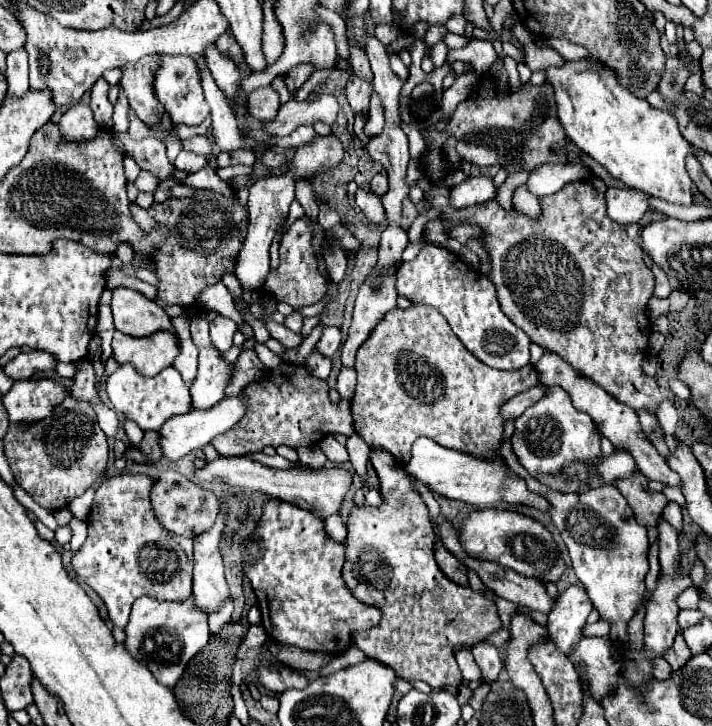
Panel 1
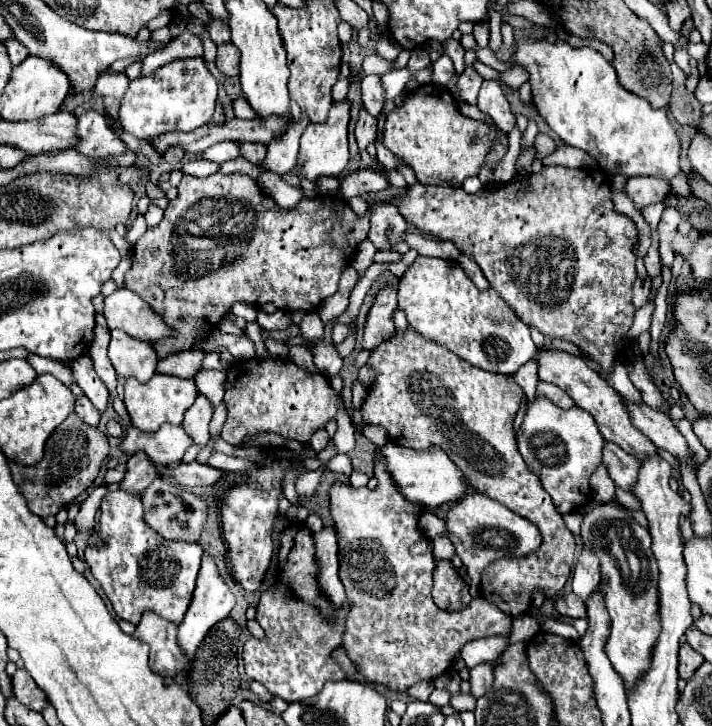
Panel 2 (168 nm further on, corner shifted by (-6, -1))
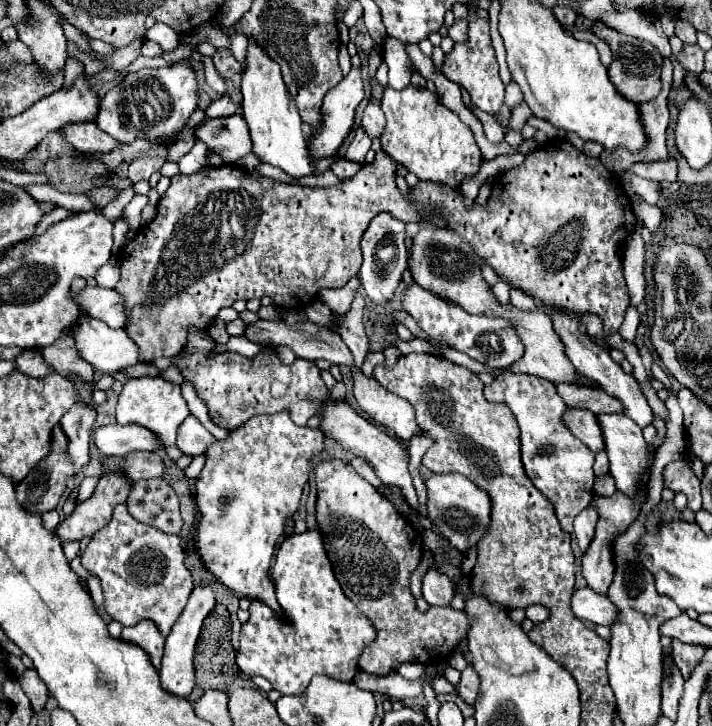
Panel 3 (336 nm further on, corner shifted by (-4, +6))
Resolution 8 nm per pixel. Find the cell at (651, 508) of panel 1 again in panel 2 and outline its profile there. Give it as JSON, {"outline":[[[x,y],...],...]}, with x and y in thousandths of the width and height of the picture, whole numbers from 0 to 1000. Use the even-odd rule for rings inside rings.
{"outline":[[[851,610],[848,638],[854,640],[854,654],[865,665],[865,671],[874,671],[876,676],[885,676],[885,671],[890,671],[890,660],[896,660],[896,643],[899,643],[896,632],[876,624],[868,613]]]}

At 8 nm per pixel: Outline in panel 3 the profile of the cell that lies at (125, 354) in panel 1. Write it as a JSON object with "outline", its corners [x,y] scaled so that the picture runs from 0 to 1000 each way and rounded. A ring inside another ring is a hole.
{"outline":[[[112,433],[101,460],[112,493],[129,501],[132,510],[160,515],[166,507],[188,504],[194,499],[191,474],[180,460],[174,455],[157,455],[135,438]]]}

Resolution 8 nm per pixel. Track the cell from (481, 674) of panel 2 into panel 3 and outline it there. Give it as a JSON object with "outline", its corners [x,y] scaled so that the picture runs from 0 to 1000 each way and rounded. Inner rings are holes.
{"outline":[[[657,915],[657,917],[649,923],[649,937],[646,937],[646,942],[643,942],[643,953],[640,953],[640,956],[643,956],[654,970],[666,972],[669,959],[671,959],[671,945],[674,945],[671,928],[669,928],[666,920]]]}

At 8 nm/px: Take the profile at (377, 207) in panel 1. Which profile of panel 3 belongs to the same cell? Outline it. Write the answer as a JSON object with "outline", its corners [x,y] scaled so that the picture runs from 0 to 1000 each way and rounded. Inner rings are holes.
{"outline":[[[537,292],[522,300],[520,311],[514,314],[514,320],[508,325],[506,339],[508,339],[508,350],[511,350],[511,364],[506,369],[503,383],[514,399],[514,408],[528,421],[553,413],[553,402],[565,386],[567,372],[573,369],[573,350],[570,350],[570,339],[567,339],[567,314],[570,314],[567,306],[556,303],[545,292]]]}

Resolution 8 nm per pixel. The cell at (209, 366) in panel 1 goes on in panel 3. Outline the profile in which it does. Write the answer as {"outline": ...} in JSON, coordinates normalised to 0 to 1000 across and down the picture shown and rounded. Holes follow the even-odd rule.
{"outline":[[[264,573],[250,590],[247,614],[253,617],[256,625],[275,631],[287,623],[287,617],[292,612],[298,612],[298,606],[303,606],[303,603],[281,584],[281,579],[272,573]]]}

